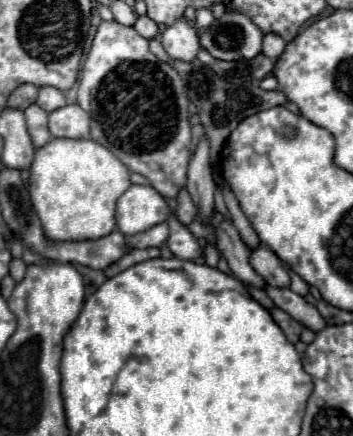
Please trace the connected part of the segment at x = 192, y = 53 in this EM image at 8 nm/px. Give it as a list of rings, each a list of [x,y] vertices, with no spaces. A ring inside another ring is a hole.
[[[186,18],[178,20],[174,26],[166,28],[162,34],[162,46],[172,60],[194,62],[200,52],[200,38]]]

